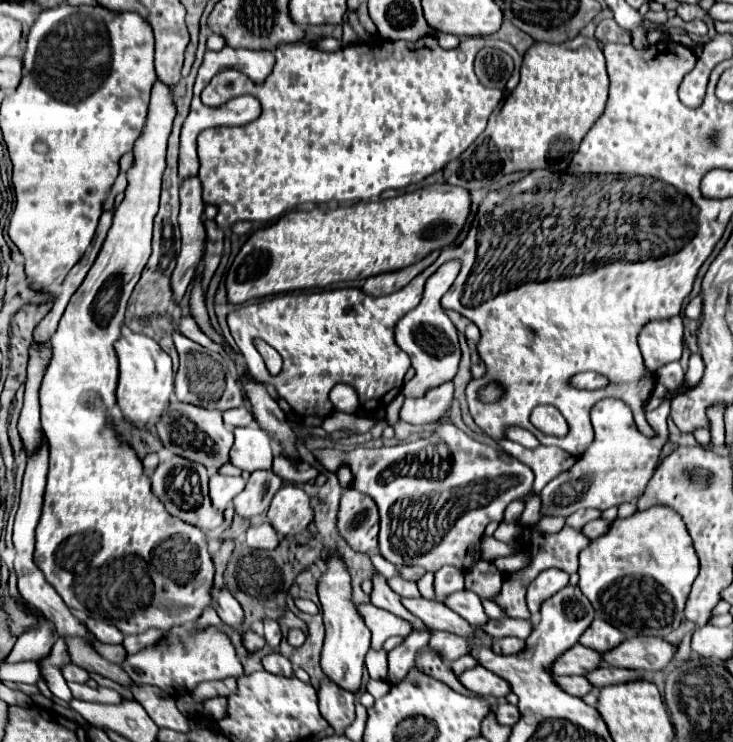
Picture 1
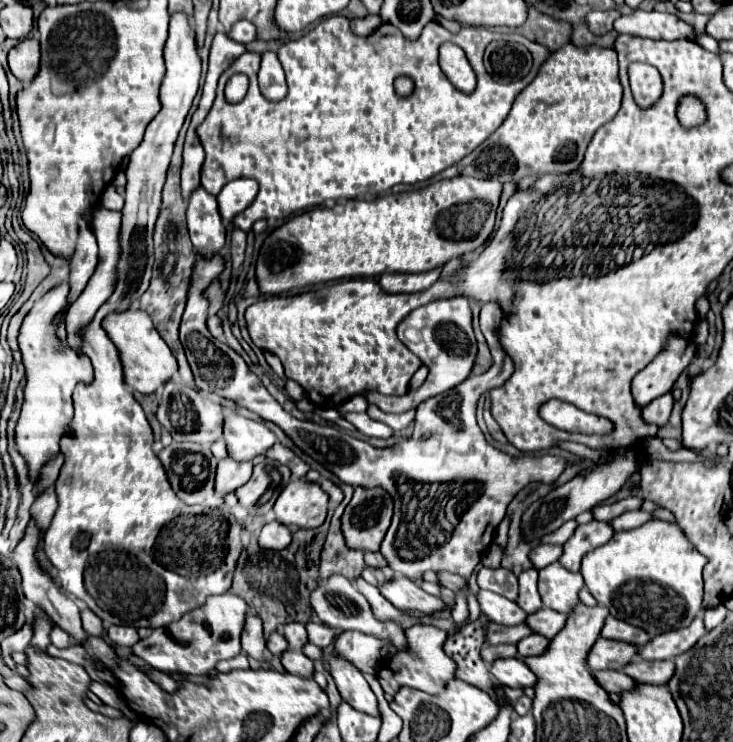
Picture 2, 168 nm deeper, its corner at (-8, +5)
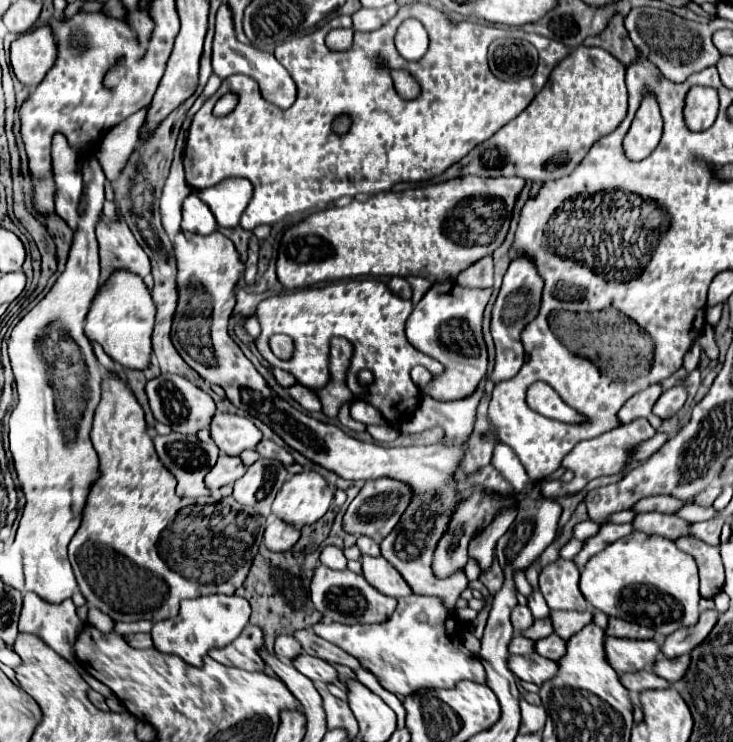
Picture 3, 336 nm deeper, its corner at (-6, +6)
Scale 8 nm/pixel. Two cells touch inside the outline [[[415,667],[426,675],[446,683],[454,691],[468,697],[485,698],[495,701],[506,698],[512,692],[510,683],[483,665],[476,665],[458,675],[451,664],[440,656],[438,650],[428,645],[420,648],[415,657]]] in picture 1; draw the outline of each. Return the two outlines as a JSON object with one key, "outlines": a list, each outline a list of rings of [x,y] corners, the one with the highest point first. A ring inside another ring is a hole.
{"outlines":[[[[426,645],[420,648],[415,657],[415,667],[417,670],[422,671],[422,673],[446,683],[448,687],[462,695],[483,698],[482,695],[464,688],[462,682],[459,681],[459,675],[455,673],[455,670],[452,670],[451,664],[448,664],[447,660],[444,660],[438,650],[435,650],[433,647]]],[[[476,665],[459,675],[459,681],[464,688],[473,693],[482,695],[487,701],[495,701],[497,698],[506,698],[512,692],[510,683],[496,673],[486,669],[483,665]]]]}

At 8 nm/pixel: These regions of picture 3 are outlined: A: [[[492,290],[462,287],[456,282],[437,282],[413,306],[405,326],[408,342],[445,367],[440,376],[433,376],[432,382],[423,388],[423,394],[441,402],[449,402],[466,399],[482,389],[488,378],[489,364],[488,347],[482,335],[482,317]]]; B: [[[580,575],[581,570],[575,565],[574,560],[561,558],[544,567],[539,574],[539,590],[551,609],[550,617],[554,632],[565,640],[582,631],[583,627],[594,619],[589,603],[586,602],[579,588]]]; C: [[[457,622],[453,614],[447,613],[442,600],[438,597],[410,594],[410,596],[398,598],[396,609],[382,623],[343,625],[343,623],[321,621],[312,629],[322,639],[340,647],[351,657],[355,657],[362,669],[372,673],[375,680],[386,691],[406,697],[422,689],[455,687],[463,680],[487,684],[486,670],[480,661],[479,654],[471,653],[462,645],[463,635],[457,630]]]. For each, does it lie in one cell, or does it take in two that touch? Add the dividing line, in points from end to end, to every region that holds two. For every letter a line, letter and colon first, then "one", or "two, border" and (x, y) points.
A: one
B: two, border (589, 609), (581, 611), (556, 609), (551, 611)
C: one

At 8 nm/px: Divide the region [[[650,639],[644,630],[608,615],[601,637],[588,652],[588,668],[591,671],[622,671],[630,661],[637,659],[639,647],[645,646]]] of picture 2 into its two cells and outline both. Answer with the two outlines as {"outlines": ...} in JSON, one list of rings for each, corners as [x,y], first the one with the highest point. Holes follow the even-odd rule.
{"outlines":[[[[608,615],[605,620],[605,624],[601,631],[601,637],[608,640],[618,640],[619,642],[626,642],[636,647],[645,646],[651,639],[651,636],[644,630],[637,628],[619,620],[611,615]]],[[[599,637],[587,655],[587,665],[591,671],[622,671],[630,661],[637,659],[639,647],[618,640]]]]}

